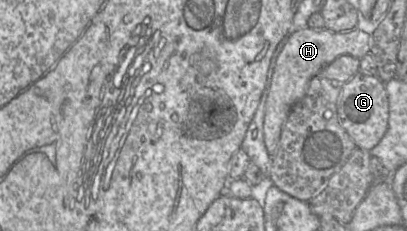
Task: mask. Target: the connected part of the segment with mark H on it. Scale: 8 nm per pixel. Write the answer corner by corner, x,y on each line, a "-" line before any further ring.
360,16
360,23
356,28
350,31
334,32
326,28
313,29
310,27
306,27
304,29
293,32
289,36
286,44
284,45
277,58
271,78
269,93
265,103
263,136
266,149
271,156
274,155
276,152
281,136
282,127
291,111
291,108
296,102
304,97
311,79
323,67
325,67
341,55
348,54
361,59
364,55
368,54
372,46
372,36
370,33
370,28
372,28
374,25
375,24
369,24
369,22
363,21

